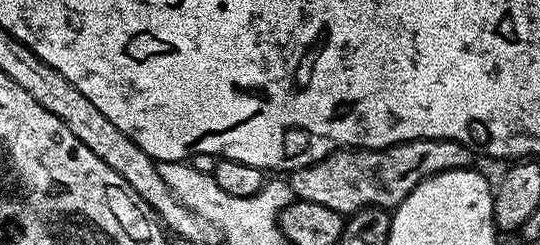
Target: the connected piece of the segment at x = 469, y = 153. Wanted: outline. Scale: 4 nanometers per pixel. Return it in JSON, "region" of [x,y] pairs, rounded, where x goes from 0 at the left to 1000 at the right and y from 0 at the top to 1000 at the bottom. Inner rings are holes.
{"region":[[[772,563],[761,580],[735,580],[731,596],[713,596],[702,612],[628,604],[585,669],[543,698],[535,714],[533,739],[550,812],[578,833],[600,833],[600,849],[615,849],[615,865],[646,882],[657,873],[661,857],[672,857],[683,841],[709,849],[739,841],[756,800],[756,784],[763,784],[763,767],[770,767],[770,751],[778,751],[785,731],[807,718],[815,702],[872,690],[880,673],[878,645],[881,645],[880,616],[869,612],[844,571]]]}

